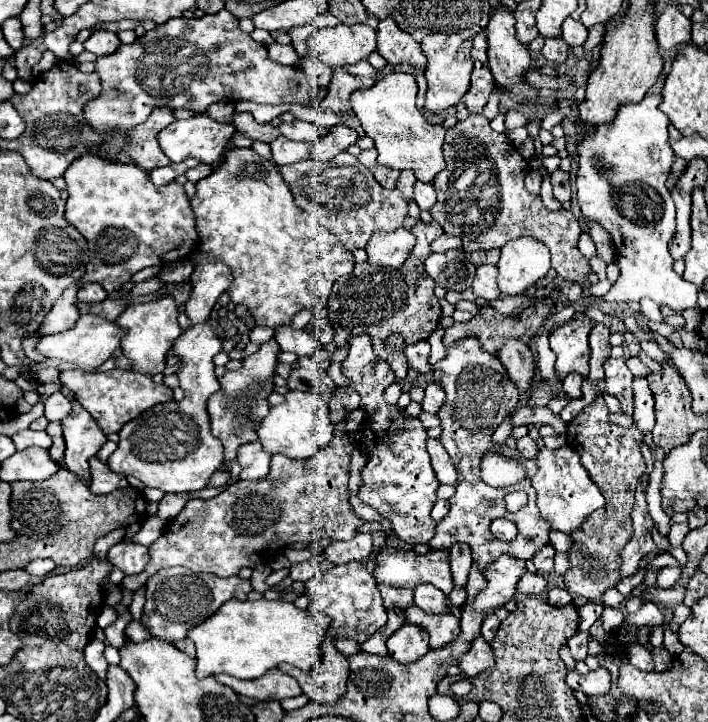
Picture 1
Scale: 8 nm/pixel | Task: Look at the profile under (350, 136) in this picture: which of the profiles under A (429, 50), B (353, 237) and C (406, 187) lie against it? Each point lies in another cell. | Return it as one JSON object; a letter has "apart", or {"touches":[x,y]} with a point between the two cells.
{"A":"apart","B":{"touches":[328,159]},"C":"apart"}

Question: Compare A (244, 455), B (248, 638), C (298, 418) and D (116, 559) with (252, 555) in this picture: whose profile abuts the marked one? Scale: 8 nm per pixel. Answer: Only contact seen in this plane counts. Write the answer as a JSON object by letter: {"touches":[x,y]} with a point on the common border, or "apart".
{"A":{"touches":[261,478]},"B":"apart","C":{"touches":[303,459]},"D":{"touches":[144,567]}}

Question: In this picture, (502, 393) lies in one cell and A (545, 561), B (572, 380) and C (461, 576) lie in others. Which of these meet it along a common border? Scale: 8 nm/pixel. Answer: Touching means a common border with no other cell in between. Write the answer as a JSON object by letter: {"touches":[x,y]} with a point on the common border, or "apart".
{"A":{"touches":[538,549]},"B":"apart","C":{"touches":[467,545]}}

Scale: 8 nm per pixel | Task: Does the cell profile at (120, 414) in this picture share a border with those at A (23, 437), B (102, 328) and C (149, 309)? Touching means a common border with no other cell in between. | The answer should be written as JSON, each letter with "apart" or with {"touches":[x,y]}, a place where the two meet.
{"A":"apart","B":{"touches":[85,370]},"C":{"touches":[141,372]}}

